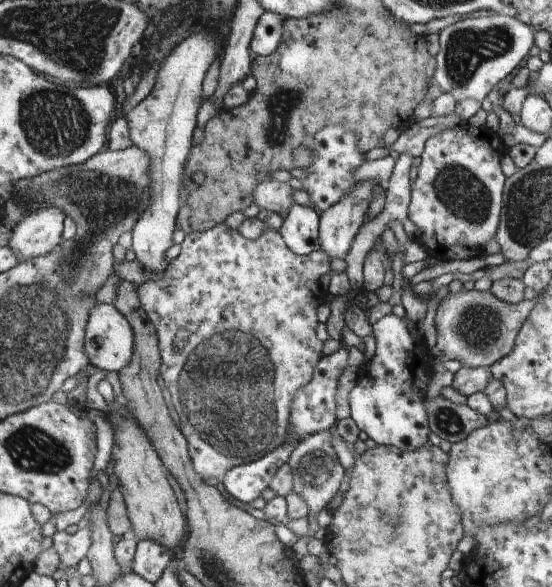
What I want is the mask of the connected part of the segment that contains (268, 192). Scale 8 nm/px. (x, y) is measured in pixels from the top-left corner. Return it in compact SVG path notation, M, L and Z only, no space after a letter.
M271 178L255 186L256 204L284 217L295 205L295 190L291 184Z

